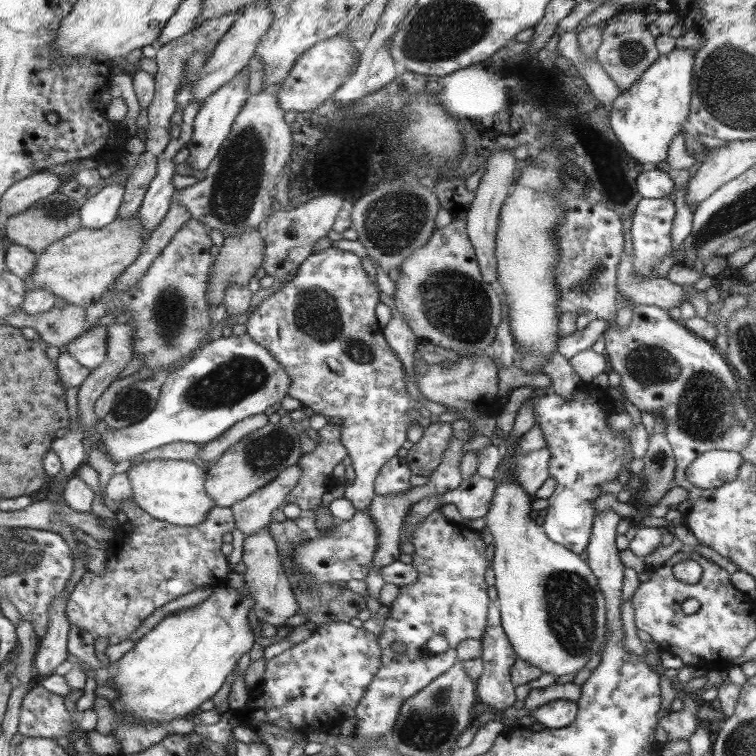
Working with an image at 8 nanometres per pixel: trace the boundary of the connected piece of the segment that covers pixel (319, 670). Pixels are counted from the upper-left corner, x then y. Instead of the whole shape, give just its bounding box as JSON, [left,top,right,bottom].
[234,622,381,737]

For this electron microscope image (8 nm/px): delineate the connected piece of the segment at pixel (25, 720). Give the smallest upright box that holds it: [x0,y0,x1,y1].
[19,683,72,738]

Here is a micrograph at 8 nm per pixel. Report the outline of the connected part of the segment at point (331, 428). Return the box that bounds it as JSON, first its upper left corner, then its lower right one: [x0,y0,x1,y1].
[282,423,349,516]

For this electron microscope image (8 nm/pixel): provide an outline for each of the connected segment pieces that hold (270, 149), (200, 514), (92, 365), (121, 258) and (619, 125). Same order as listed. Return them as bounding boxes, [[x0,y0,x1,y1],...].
[[171,85,292,237],[127,458,215,527],[67,325,108,371],[24,214,145,308],[610,48,695,168]]

